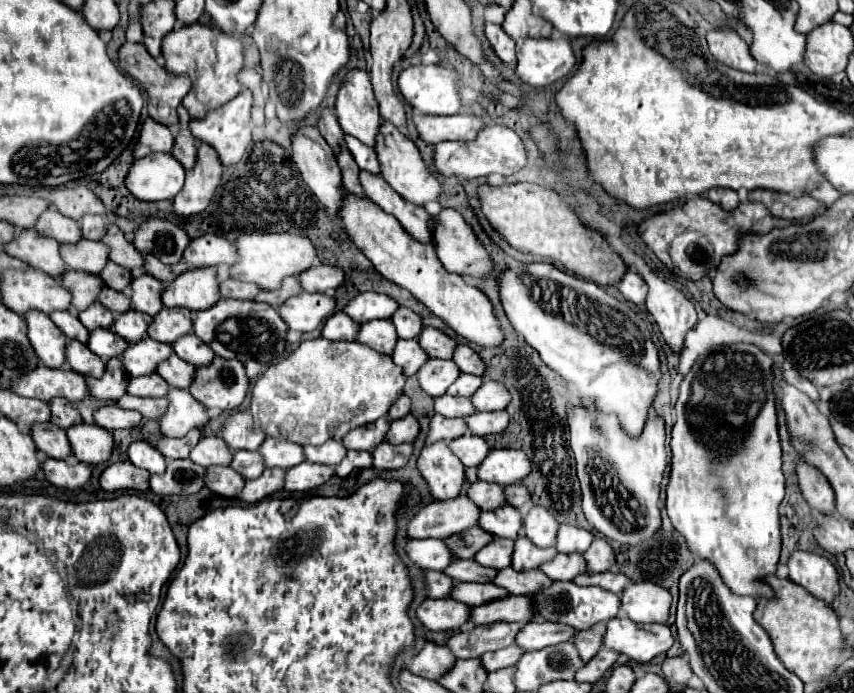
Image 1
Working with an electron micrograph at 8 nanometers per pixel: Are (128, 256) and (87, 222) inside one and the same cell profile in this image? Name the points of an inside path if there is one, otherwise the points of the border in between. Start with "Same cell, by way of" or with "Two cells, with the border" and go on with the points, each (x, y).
Two cells, with the border (101, 241), (103, 235), (106, 235), (107, 227), (109, 226), (110, 221)

